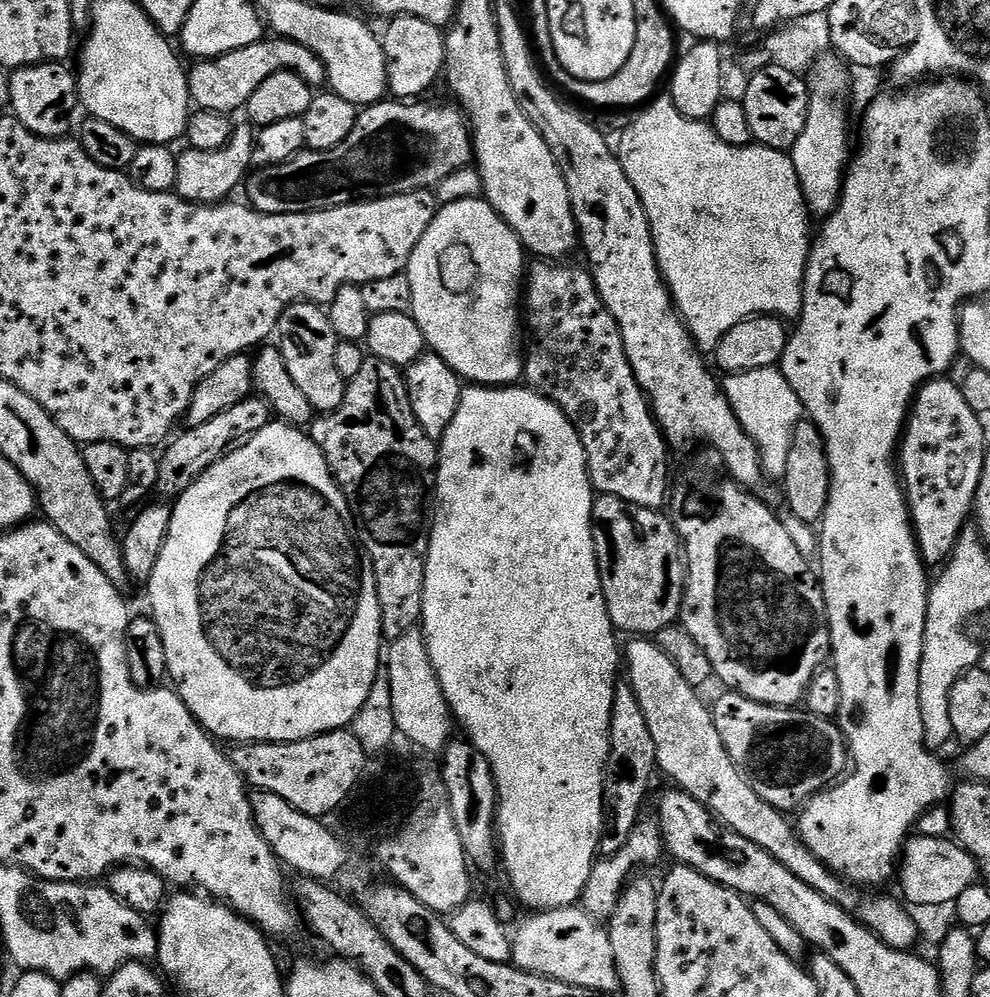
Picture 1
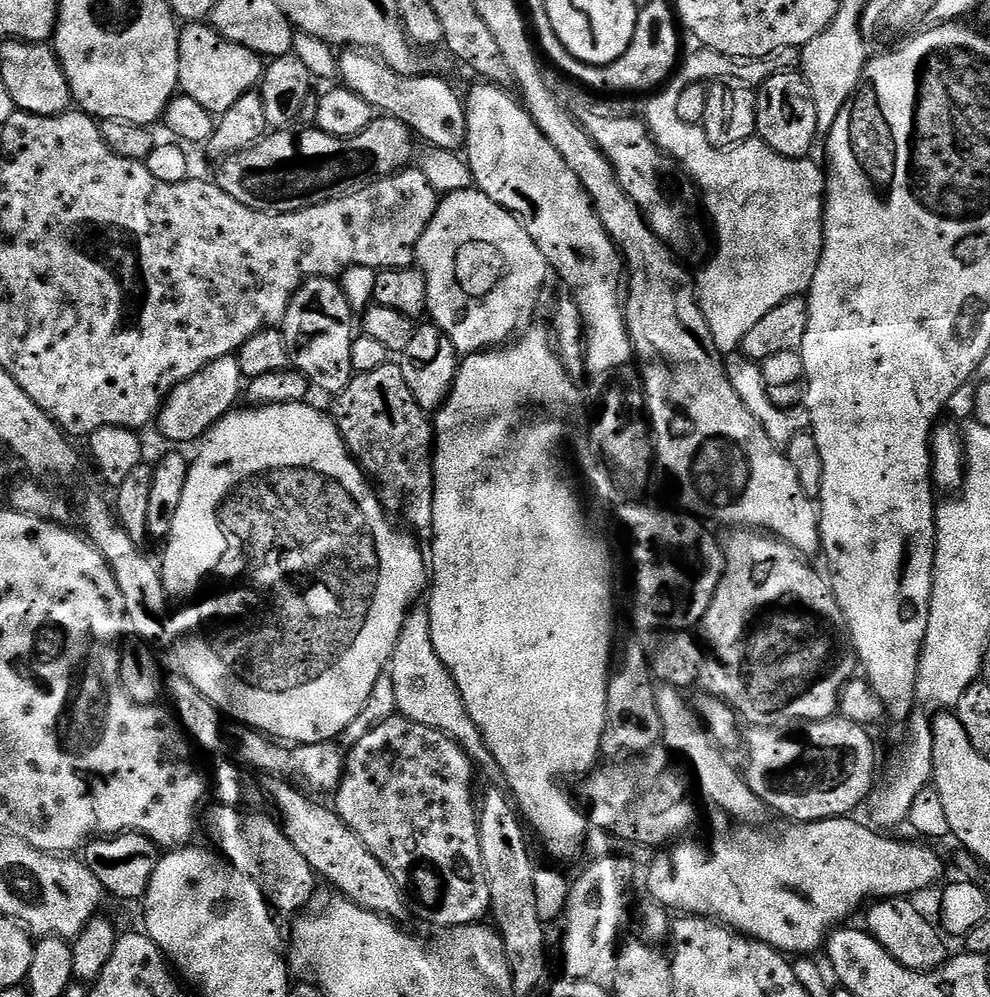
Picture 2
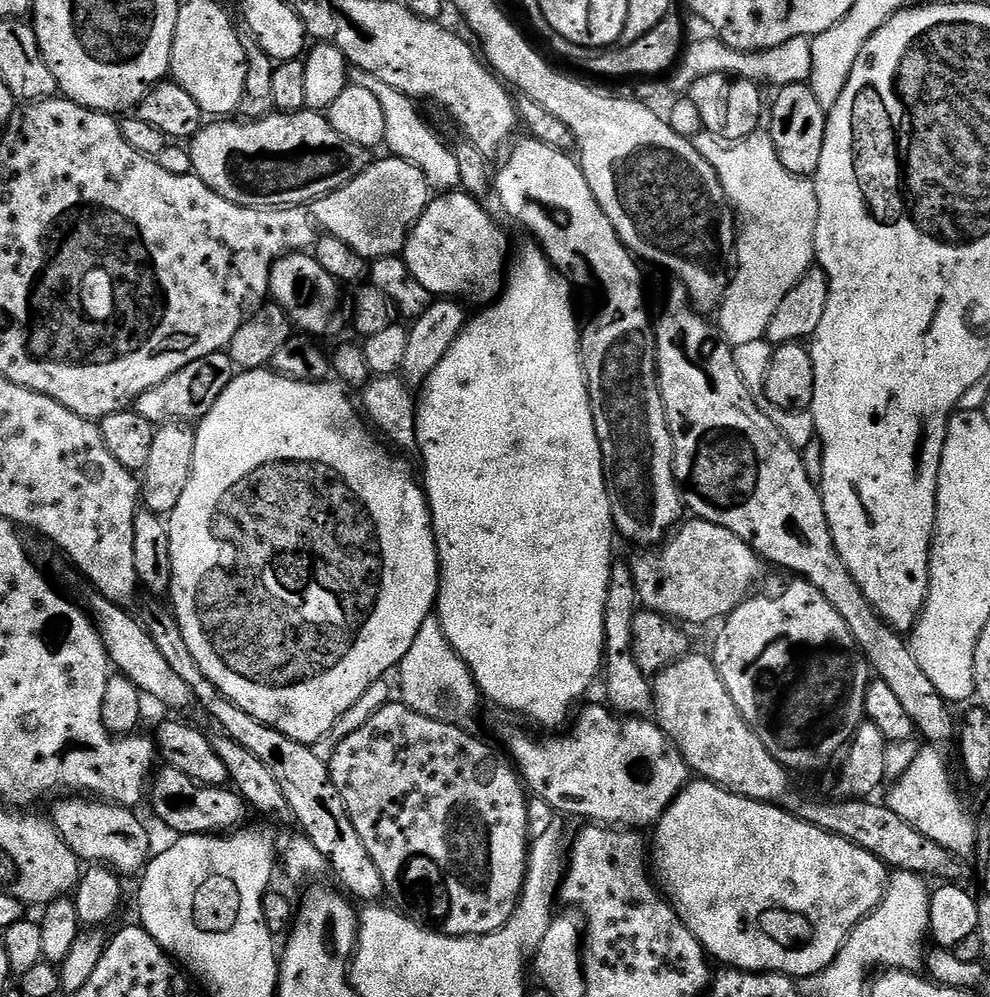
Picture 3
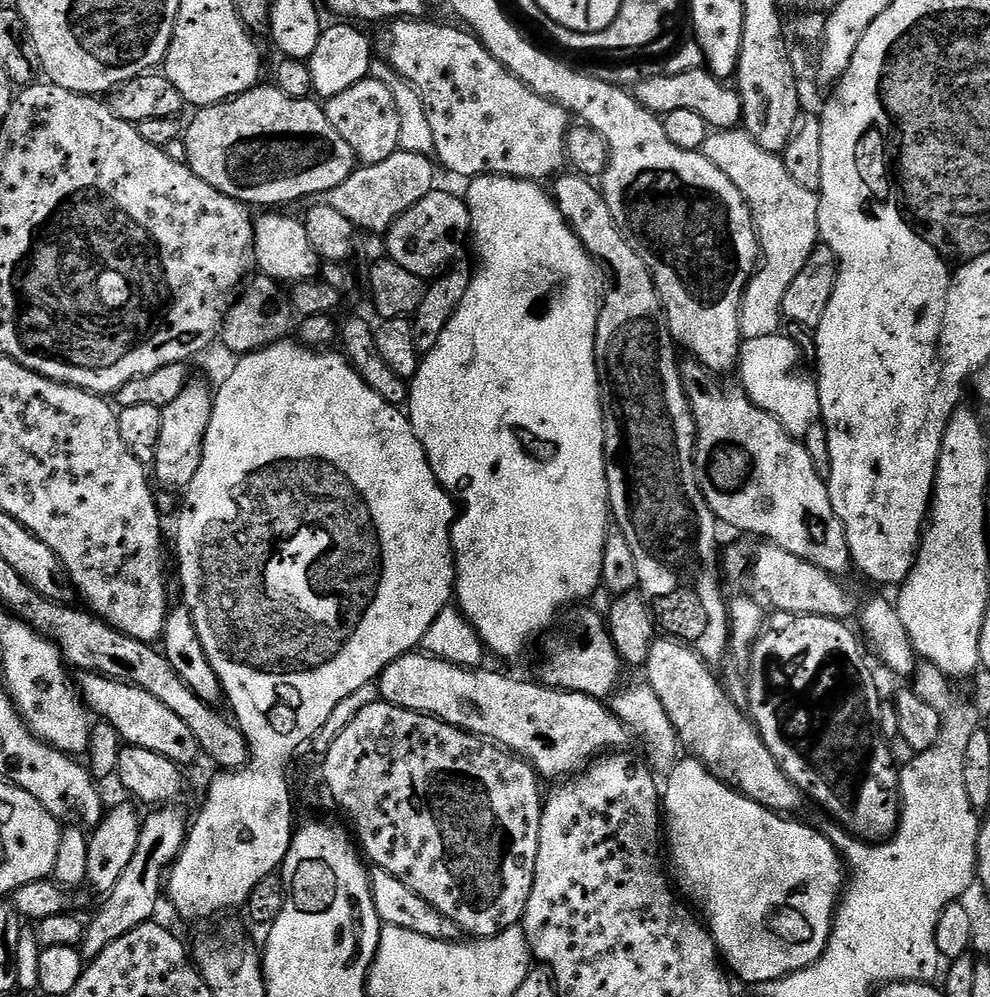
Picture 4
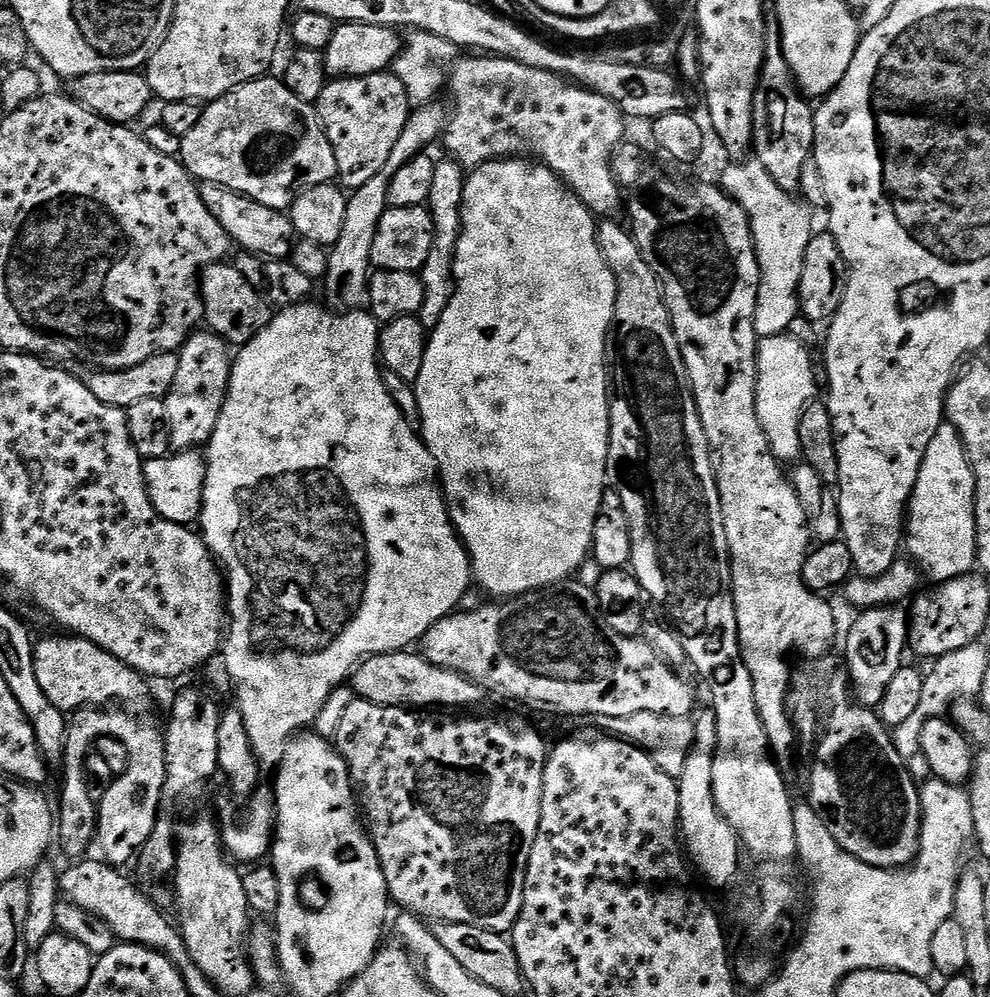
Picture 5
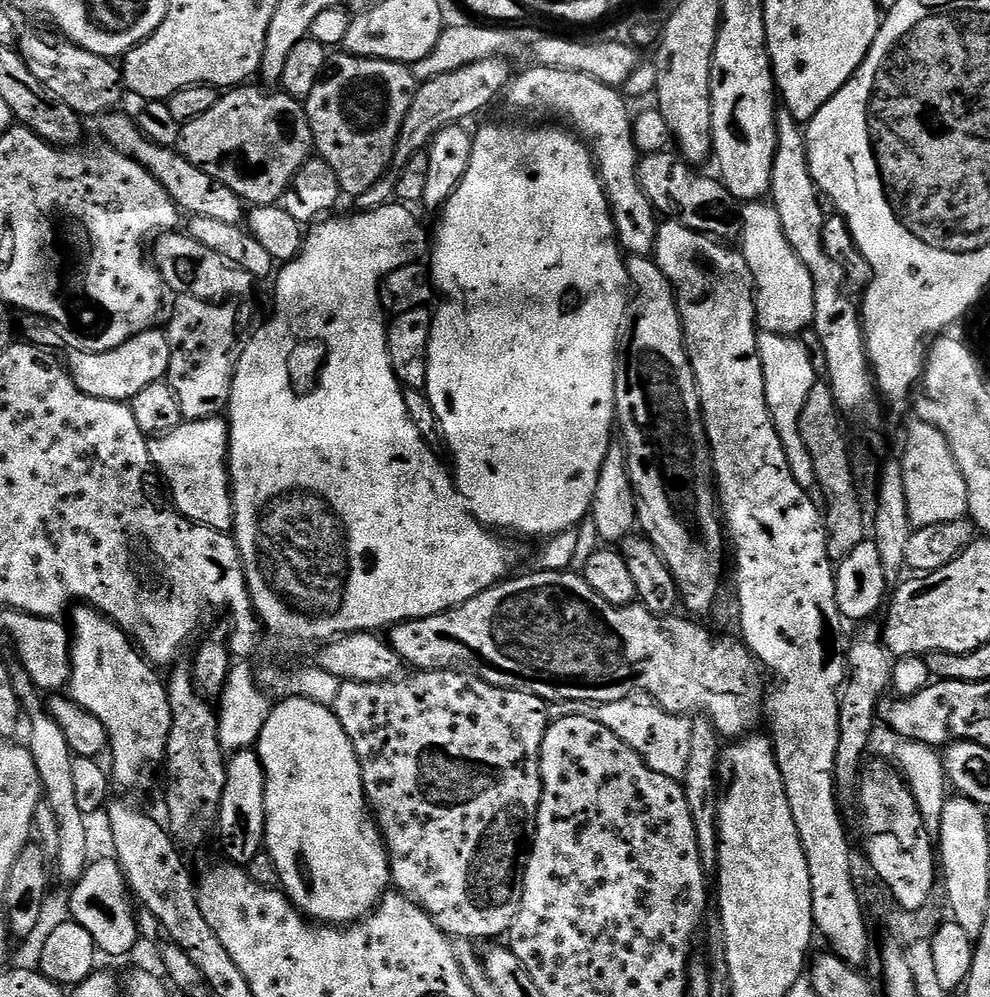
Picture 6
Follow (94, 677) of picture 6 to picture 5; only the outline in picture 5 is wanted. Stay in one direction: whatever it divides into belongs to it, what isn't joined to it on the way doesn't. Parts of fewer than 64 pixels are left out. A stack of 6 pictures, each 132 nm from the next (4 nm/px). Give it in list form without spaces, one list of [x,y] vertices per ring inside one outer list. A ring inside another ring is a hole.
[[[89,706],[71,713],[60,772],[83,772],[85,758],[93,742],[103,736],[118,738],[126,746],[128,765],[122,775],[115,777],[109,788],[103,789],[98,800],[96,837],[99,855],[109,864],[130,865],[151,836],[160,814],[163,783],[166,782],[166,754],[164,734],[150,720],[135,716],[135,711]]]

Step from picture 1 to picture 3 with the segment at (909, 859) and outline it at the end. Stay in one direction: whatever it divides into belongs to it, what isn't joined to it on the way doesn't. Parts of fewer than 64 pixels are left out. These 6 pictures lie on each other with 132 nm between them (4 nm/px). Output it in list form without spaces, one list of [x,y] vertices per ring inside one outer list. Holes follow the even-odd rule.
[[[693,779],[684,785],[683,790],[674,798],[674,802],[660,815],[654,825],[652,840],[650,836],[650,868],[654,873],[654,880],[662,889],[672,909],[678,914],[678,918],[698,938],[705,952],[720,966],[738,972],[776,972],[779,976],[793,978],[807,978],[816,976],[834,958],[838,958],[838,950],[846,942],[846,938],[856,927],[867,918],[882,902],[884,893],[888,890],[890,869],[882,863],[874,854],[862,850],[862,846],[854,846],[854,842],[846,842],[846,838],[838,838],[838,834],[830,834],[826,830],[818,830],[818,826],[808,824],[800,820],[790,812],[777,808],[775,804],[763,804],[750,798],[742,798],[738,794],[728,792],[717,784],[711,784],[709,780]]]

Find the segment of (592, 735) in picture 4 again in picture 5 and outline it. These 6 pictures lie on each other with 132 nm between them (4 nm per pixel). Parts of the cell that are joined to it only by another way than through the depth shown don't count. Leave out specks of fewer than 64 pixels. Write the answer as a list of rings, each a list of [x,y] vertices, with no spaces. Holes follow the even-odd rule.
[[[415,651],[387,652],[381,656],[369,656],[356,665],[356,671],[350,677],[350,687],[361,700],[369,700],[391,708],[411,708],[413,710],[432,710],[435,704],[441,704],[444,710],[464,710],[467,704],[480,704],[486,695],[481,684],[455,672],[431,664],[423,655]]]

